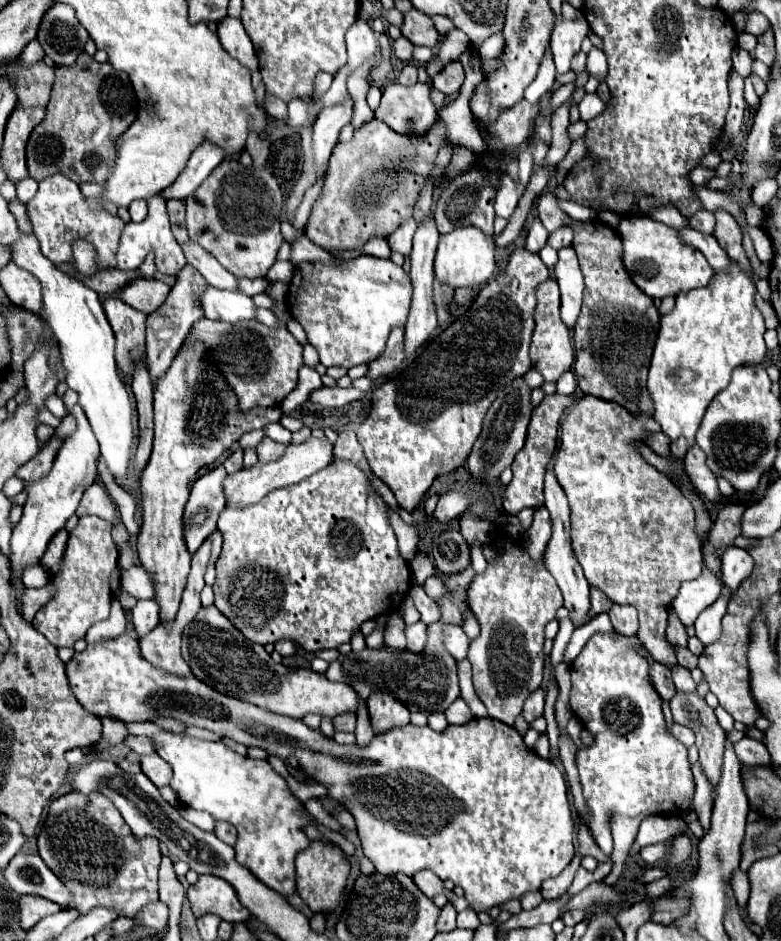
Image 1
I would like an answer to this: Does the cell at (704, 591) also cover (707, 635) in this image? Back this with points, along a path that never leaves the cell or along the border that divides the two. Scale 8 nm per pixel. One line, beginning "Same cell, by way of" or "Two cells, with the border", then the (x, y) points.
Two cells, with the border (694, 626), (700, 613), (703, 613), (704, 609), (711, 607), (716, 602), (716, 599), (718, 599), (723, 591), (724, 585)

